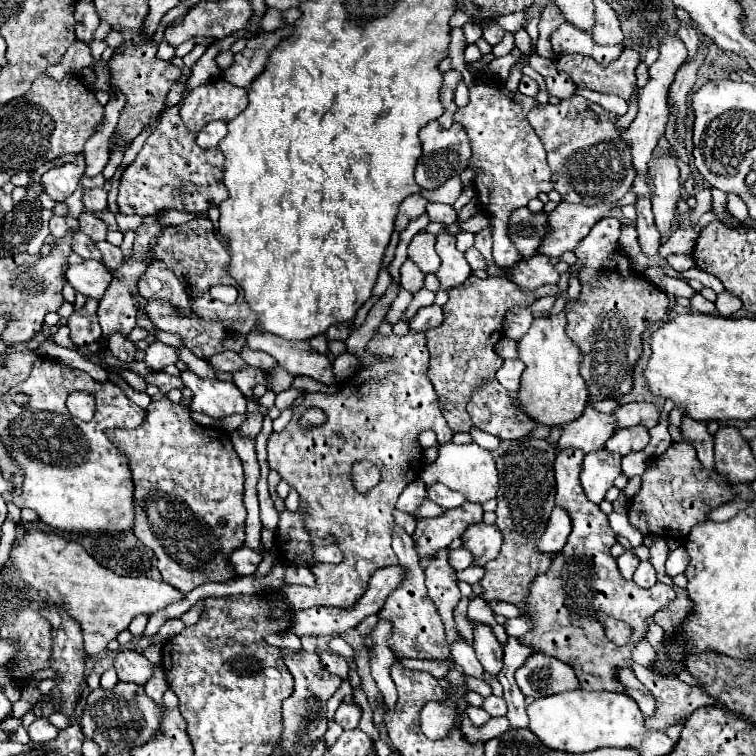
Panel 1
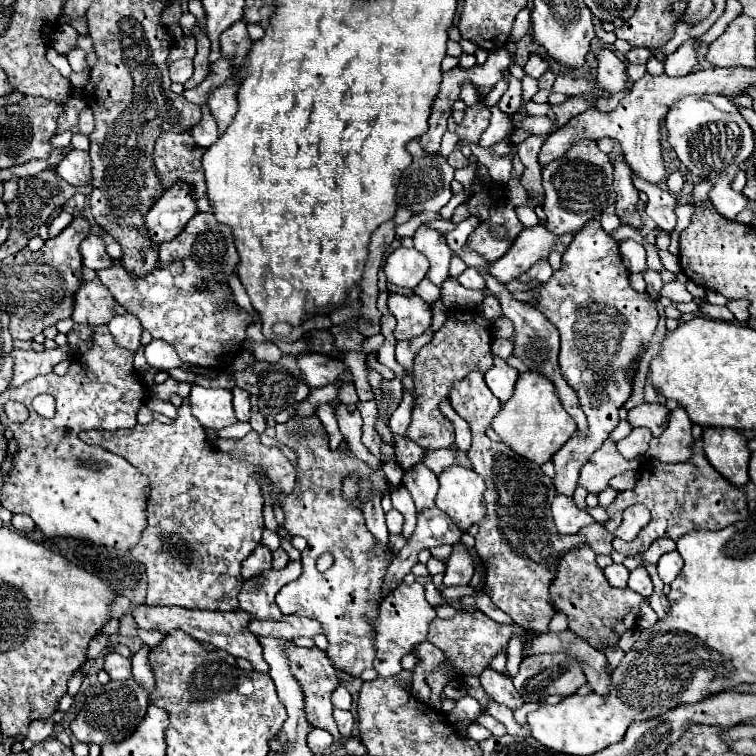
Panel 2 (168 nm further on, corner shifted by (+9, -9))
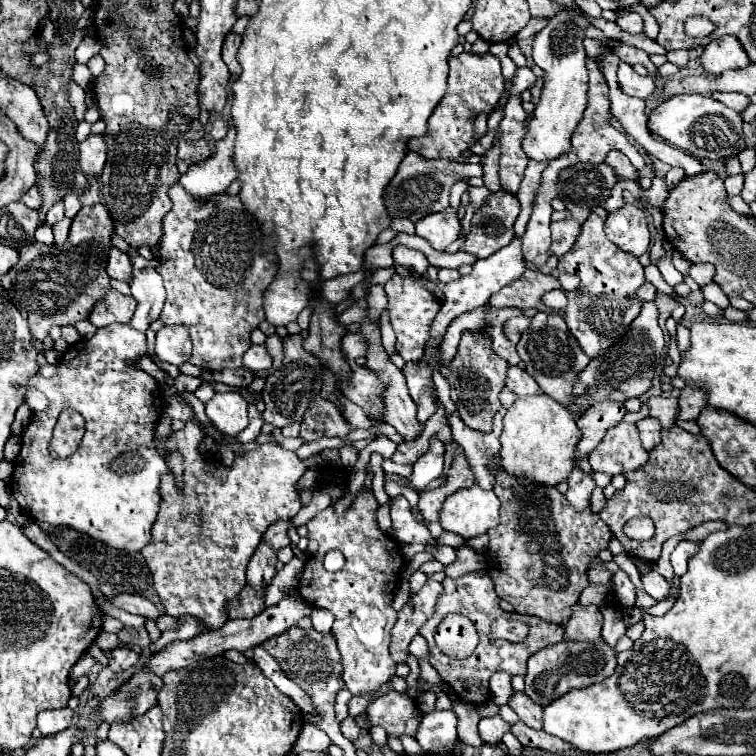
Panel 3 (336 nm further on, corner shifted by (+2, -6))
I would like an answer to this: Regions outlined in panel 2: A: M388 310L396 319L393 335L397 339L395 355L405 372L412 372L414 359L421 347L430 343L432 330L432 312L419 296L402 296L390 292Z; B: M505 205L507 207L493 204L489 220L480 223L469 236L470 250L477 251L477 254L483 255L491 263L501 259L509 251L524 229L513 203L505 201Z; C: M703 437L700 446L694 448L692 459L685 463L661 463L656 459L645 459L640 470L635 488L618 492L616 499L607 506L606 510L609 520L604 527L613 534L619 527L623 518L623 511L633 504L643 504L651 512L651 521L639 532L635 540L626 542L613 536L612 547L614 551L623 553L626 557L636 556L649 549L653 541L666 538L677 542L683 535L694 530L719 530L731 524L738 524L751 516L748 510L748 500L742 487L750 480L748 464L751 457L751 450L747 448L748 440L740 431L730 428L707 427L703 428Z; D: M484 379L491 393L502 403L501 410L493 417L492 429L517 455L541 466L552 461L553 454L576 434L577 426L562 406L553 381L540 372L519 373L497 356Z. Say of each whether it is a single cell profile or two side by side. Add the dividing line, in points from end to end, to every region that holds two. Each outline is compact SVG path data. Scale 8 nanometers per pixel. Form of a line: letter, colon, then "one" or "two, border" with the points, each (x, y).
A: two, border (429, 325), (422, 333), (415, 337), (402, 339), (398, 342)
B: one
C: two, border (700, 446), (707, 462), (731, 484), (740, 488)
D: two, border (519, 373), (512, 394), (502, 404)

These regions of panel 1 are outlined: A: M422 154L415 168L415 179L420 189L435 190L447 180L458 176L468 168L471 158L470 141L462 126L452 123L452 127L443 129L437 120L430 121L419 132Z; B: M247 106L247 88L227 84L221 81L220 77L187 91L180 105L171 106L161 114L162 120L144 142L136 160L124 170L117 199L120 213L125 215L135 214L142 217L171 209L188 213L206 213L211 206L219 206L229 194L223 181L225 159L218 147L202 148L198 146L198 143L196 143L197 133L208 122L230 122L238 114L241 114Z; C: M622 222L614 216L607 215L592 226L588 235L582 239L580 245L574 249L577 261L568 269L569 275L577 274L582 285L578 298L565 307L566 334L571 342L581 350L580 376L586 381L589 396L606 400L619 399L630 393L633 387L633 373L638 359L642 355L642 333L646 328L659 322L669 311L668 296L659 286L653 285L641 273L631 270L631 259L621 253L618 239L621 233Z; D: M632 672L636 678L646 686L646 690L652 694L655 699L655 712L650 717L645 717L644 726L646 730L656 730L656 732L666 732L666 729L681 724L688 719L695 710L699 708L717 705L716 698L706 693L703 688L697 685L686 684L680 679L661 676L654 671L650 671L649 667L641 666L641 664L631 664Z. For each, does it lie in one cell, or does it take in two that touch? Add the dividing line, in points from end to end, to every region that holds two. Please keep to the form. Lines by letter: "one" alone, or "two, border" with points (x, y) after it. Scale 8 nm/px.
A: one
B: two, border (179, 105), (178, 112), (181, 121), (192, 132), (196, 133)
C: one
D: one

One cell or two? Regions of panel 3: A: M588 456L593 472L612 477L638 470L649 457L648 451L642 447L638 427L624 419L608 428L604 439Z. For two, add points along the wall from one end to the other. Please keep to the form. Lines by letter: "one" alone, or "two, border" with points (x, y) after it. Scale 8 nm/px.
A: one

